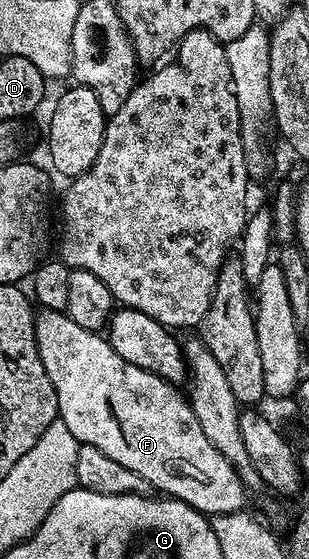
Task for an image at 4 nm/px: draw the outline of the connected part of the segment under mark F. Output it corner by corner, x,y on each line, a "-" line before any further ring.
38,309
33,327
43,368
55,388
59,420
71,428
71,436
75,436
78,443
99,448
99,452
147,480
154,491
185,502
206,516
236,514
246,509
247,491
235,468
227,462
227,456
207,440
203,428
199,428
199,420
195,420
188,397
182,391
180,394
174,383
164,382
159,376
123,360
123,356
111,348
108,337
96,330
79,328
79,324
62,311

